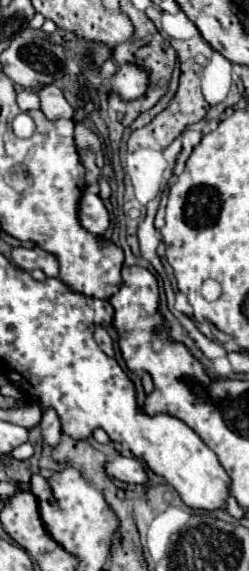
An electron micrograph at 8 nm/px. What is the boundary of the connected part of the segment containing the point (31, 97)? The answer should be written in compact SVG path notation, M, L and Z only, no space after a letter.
M20 90L18 92L18 106L20 106L22 112L40 108L40 98L38 98L38 94L34 90Z

